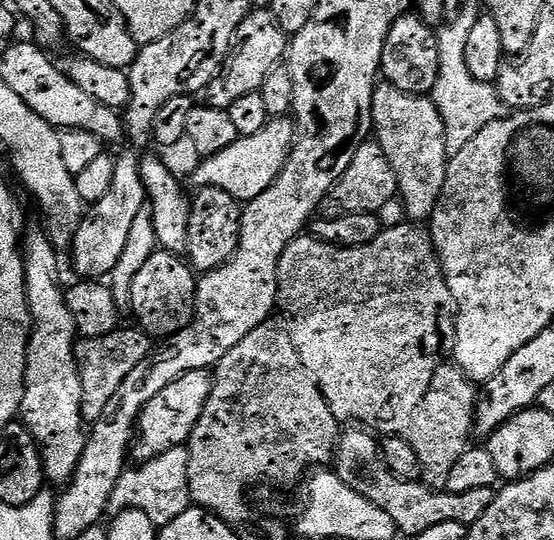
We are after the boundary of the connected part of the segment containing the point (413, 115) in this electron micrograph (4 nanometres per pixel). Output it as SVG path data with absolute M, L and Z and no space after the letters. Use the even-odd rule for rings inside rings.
M381 82L372 102L372 130L375 142L379 143L394 169L396 189L407 218L412 221L431 220L444 188L450 158L444 122L435 102L423 95L402 93L402 89Z

